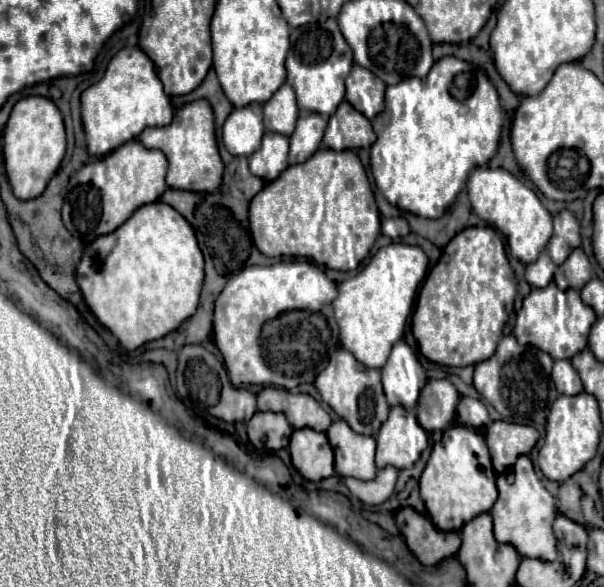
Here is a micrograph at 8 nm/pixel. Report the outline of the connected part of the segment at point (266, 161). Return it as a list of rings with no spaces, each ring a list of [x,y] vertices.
[[[265,132],[261,148],[249,158],[249,170],[265,182],[273,182],[289,166],[289,138]]]

